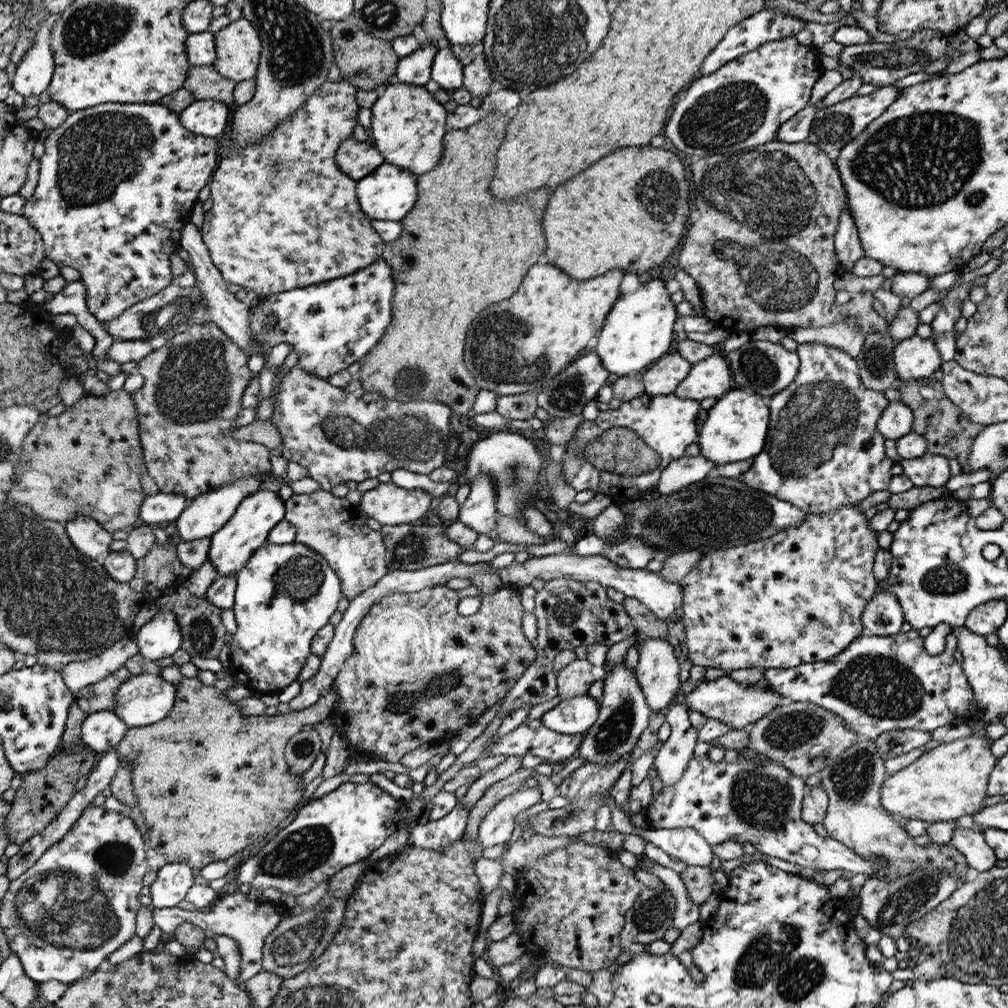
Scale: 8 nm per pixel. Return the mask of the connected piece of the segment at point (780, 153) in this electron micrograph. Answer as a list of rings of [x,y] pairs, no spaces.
[[[772,140],[747,150],[702,157],[697,162],[694,161],[690,168],[692,169],[692,189],[696,191],[696,208],[700,212],[700,218],[694,221],[688,232],[685,232],[687,237],[684,237],[682,250],[680,250],[679,267],[685,270],[686,274],[692,276],[700,287],[703,298],[703,314],[714,322],[714,329],[720,329],[730,334],[746,331],[752,333],[760,327],[768,326],[789,331],[793,328],[810,328],[809,326],[820,328],[819,326],[822,325],[837,323],[844,317],[856,317],[858,328],[864,338],[872,332],[888,332],[889,325],[886,318],[878,315],[872,308],[872,302],[875,300],[872,291],[856,293],[849,302],[842,305],[834,303],[836,290],[832,284],[842,272],[841,264],[835,253],[834,241],[839,218],[847,199],[844,185],[842,185],[838,169],[835,167],[835,161],[828,156],[827,152],[810,143],[784,143],[780,140]]]

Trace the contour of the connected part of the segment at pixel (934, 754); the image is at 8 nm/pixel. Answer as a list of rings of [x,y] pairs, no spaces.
[[[969,735],[946,742],[922,753],[910,766],[902,768],[893,775],[888,775],[881,786],[881,805],[895,818],[922,820],[938,823],[969,818],[984,810],[982,802],[987,797],[988,777],[996,766],[997,758],[992,754],[990,741],[984,736]]]

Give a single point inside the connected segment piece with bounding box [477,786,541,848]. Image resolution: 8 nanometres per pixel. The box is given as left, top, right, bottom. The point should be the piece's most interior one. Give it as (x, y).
(496, 827)

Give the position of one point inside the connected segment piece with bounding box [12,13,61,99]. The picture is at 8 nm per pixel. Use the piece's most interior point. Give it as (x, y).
(33, 75)

